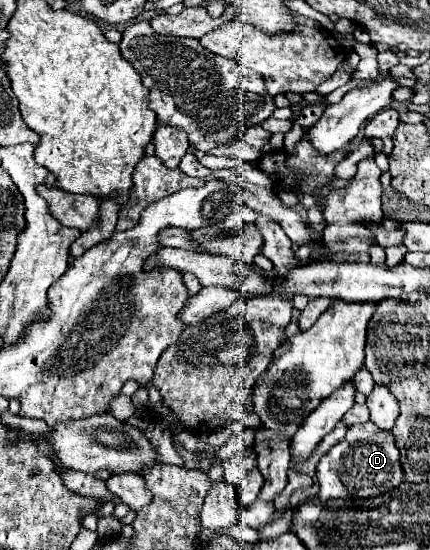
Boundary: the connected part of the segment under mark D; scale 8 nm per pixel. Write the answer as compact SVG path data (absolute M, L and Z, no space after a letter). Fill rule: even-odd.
M372 421L364 425L348 427L346 437L340 443L332 445L332 449L326 455L322 455L316 467L316 475L320 485L318 499L322 503L336 497L340 499L376 497L392 487L398 487L406 477L400 463L400 449L394 441L394 433L378 429ZM340 465L342 465L342 471L340 471Z

